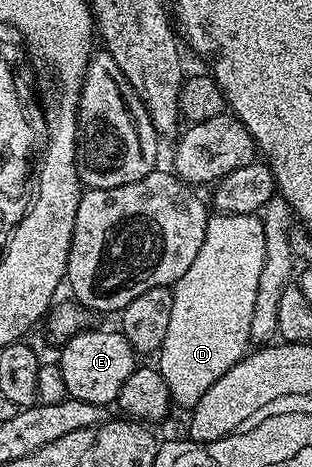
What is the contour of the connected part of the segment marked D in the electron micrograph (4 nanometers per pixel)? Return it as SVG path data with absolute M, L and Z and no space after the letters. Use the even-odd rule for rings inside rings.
M213 213L209 217L206 224L206 236L202 240L202 248L198 248L198 256L194 256L194 264L190 264L190 268L186 268L186 276L182 276L171 287L174 296L174 308L170 308L170 325L166 328L166 340L162 340L158 351L158 369L160 375L166 380L166 388L170 388L172 393L172 401L177 407L185 406L191 408L198 404L198 400L202 400L202 396L214 384L214 380L218 380L222 376L226 376L226 372L230 372L230 368L234 368L234 364L238 364L249 353L252 337L250 336L250 320L254 317L254 300L258 300L258 276L262 276L262 264L266 260L266 236L262 232L262 224L259 217L254 214L217 214Z

